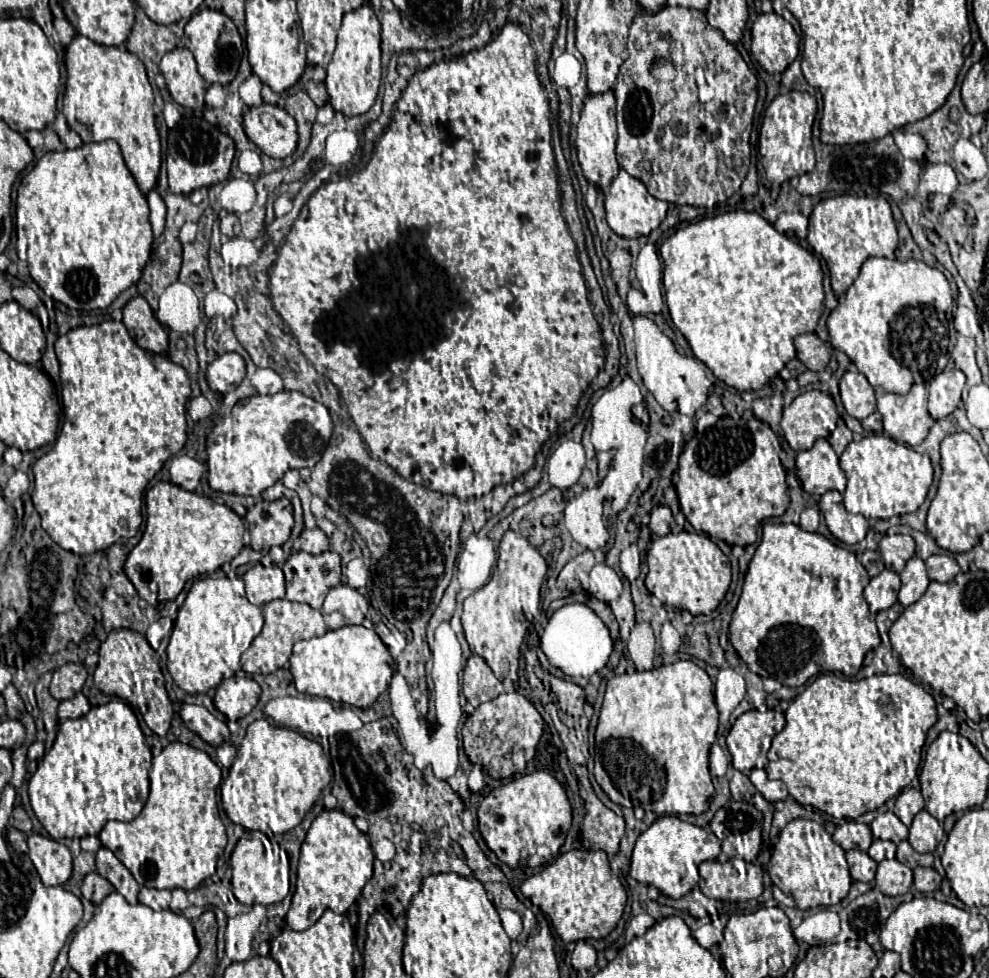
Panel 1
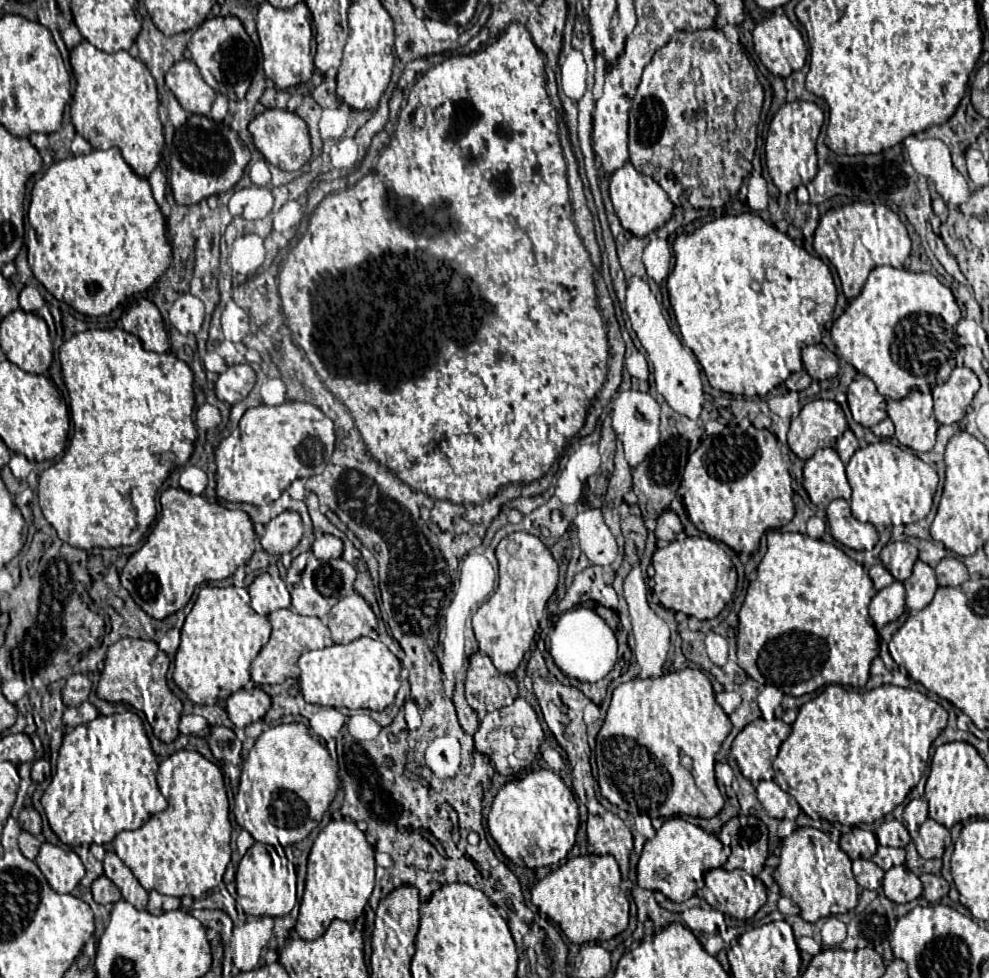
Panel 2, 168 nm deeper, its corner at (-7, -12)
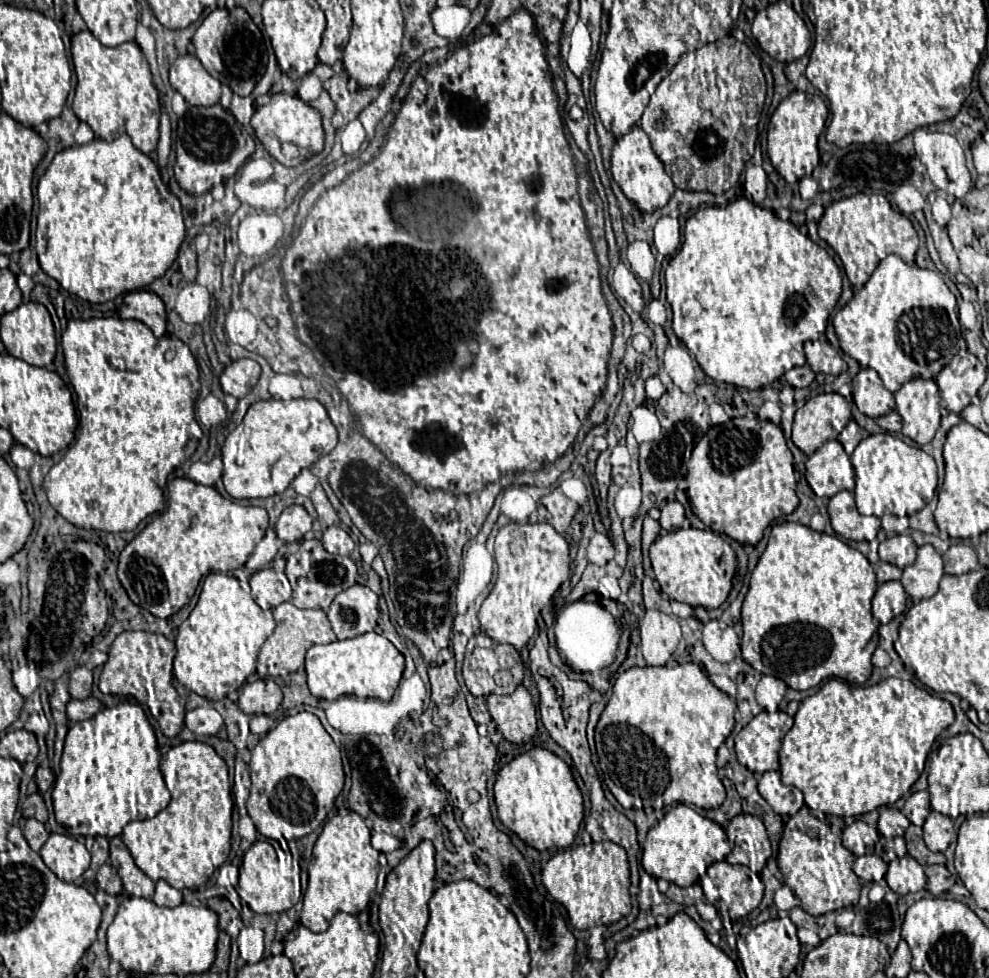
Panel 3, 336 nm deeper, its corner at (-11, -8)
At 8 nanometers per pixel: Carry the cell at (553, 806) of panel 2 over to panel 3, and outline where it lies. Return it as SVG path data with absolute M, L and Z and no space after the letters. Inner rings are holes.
M533 747L509 761L497 773L493 793L499 821L529 847L537 851L569 849L575 841L583 821L583 797L571 769L551 751Z

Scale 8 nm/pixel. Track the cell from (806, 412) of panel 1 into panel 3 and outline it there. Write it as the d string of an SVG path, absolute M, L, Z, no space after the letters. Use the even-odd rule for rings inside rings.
M837 393L817 395L797 409L791 439L805 455L813 455L825 441L837 439L849 419L851 407L845 397Z

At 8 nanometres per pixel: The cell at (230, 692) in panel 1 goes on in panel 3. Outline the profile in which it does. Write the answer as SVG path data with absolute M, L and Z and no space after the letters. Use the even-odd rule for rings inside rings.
M259 679L243 687L237 705L247 715L271 715L281 705L281 699L283 693L275 681Z

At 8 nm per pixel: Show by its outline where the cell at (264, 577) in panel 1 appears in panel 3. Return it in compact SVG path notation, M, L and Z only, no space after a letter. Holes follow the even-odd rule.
M271 567L253 573L249 585L253 599L261 609L273 609L279 603L289 601L293 592L285 573L275 571Z

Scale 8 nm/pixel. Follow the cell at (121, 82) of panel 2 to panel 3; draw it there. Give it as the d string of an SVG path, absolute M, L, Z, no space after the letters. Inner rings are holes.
M85 29L71 37L71 57L77 77L73 99L75 115L87 123L99 139L113 141L121 133L127 133L141 153L151 155L159 141L161 105L149 63L139 45L123 43L111 49L101 45L93 33Z

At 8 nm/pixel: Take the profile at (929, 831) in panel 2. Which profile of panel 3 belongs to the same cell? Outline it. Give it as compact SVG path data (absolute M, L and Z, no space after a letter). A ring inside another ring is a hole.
M931 811L923 825L923 841L931 851L945 851L956 839L954 822L947 815Z

